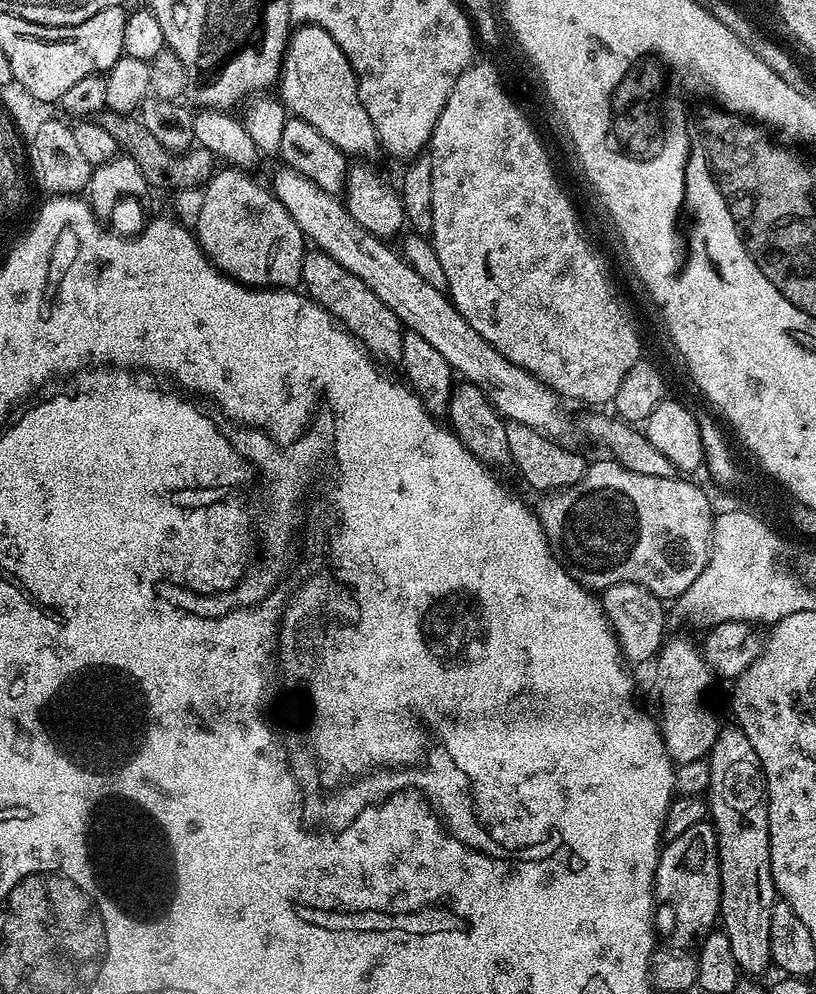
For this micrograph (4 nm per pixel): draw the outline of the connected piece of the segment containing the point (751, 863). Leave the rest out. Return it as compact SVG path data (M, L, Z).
M738 726L721 727L712 751L706 759L710 768L709 786L706 791L710 823L716 830L720 854L720 919L722 931L730 938L736 965L749 977L763 977L767 968L773 967L770 946L770 914L778 902L774 874L770 870L770 826L768 825L768 783L750 738Z

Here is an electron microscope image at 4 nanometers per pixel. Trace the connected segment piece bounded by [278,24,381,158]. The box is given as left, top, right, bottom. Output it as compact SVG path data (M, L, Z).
M306 24L289 35L284 65L280 68L279 88L278 96L285 109L292 116L310 122L322 138L334 142L345 156L372 158L375 152L381 151L374 122L370 122L370 114L366 114L366 106L360 101L360 81L356 71L350 66L346 54L342 54L338 42L334 42L326 30Z

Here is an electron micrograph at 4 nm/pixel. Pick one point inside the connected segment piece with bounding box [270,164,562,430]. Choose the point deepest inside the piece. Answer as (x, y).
(520, 397)

